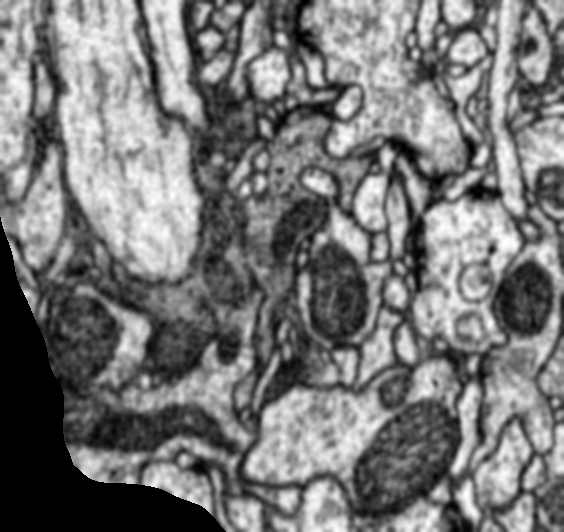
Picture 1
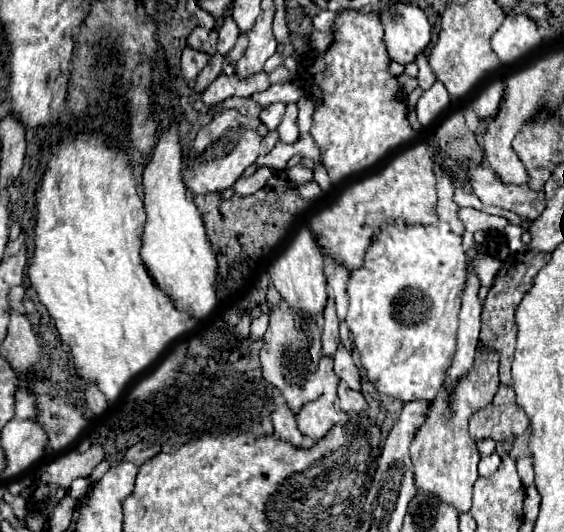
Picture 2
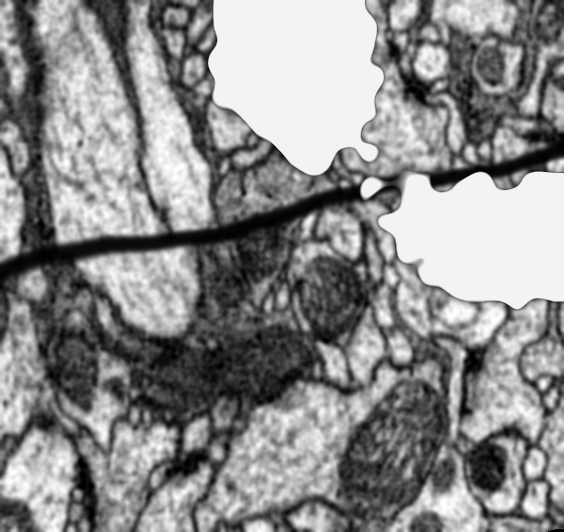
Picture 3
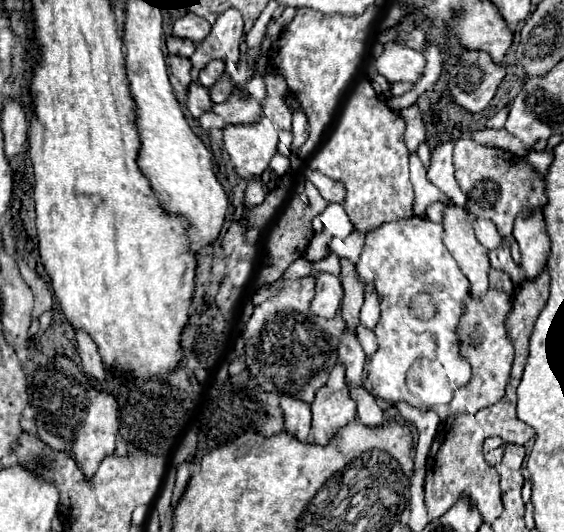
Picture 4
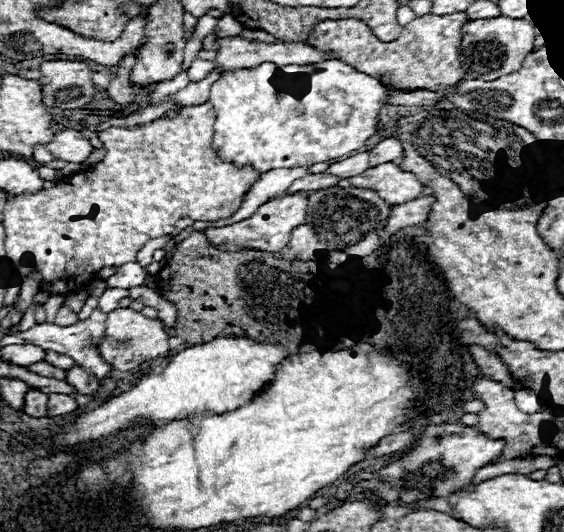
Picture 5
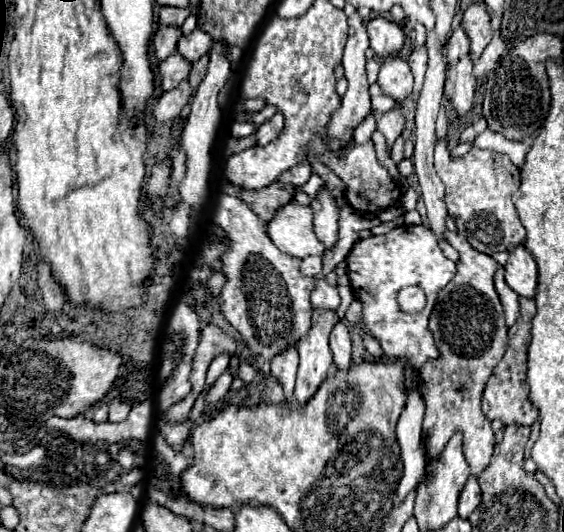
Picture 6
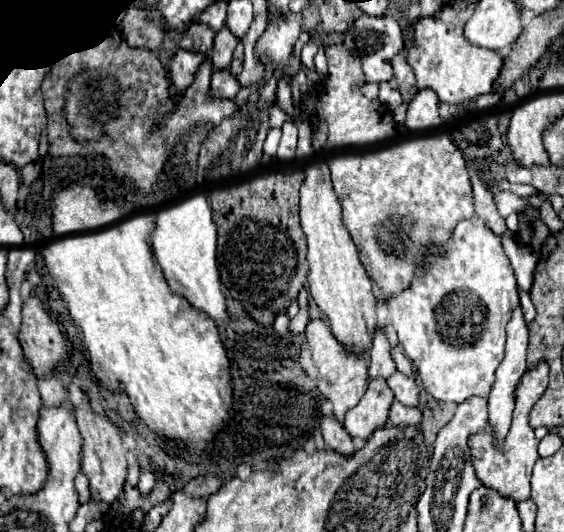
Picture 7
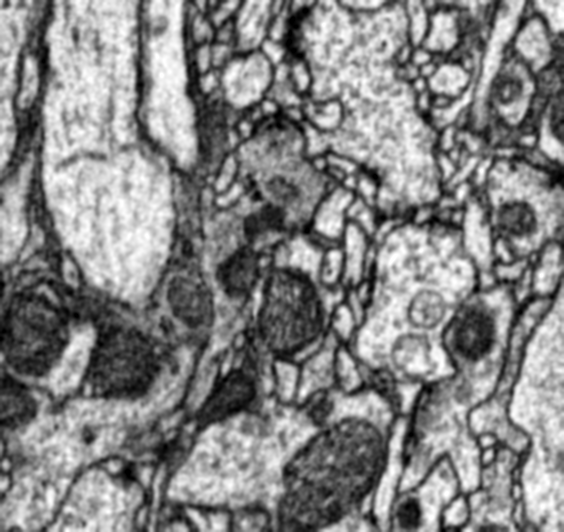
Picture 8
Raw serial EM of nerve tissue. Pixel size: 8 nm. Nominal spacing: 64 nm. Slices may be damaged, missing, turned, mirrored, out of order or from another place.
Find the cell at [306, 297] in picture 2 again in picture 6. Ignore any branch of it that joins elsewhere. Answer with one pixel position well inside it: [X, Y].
[312, 264]

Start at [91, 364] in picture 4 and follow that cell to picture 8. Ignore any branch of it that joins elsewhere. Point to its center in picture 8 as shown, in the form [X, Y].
[71, 274]

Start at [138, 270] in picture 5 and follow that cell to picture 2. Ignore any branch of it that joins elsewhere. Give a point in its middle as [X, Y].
[288, 127]

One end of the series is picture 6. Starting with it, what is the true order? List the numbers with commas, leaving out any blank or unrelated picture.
6, 1, 8, 4, 3, 5, 2, 7

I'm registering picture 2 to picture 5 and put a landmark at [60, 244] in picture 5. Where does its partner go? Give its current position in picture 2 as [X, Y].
[339, 65]

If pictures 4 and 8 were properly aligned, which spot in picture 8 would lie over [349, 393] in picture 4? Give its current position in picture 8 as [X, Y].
[337, 366]

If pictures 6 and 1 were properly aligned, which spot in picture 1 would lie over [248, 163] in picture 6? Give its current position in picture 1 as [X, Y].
[338, 135]

